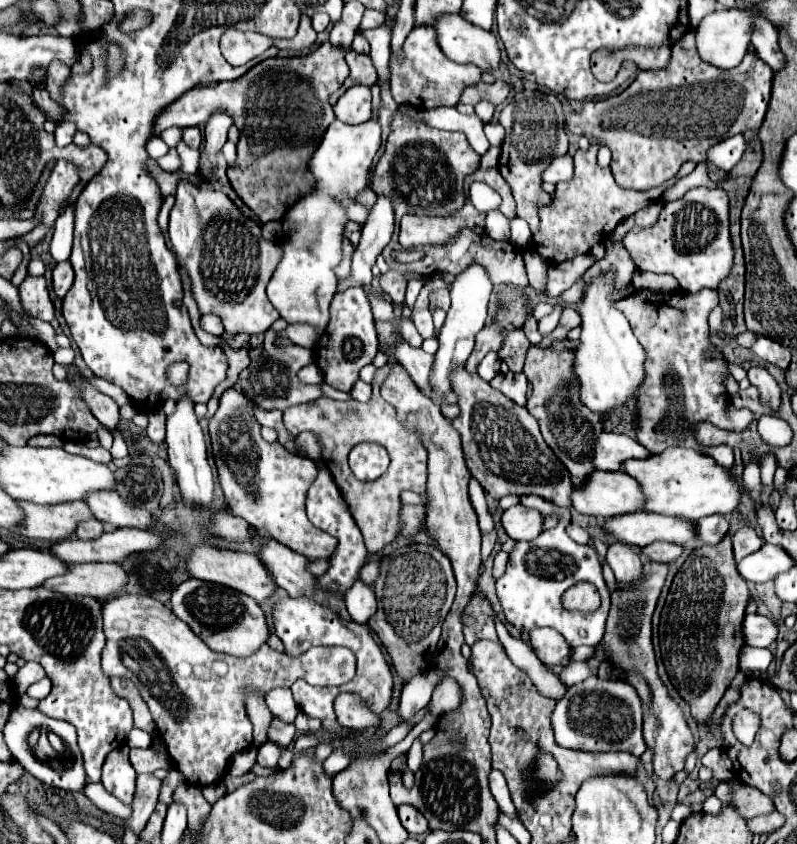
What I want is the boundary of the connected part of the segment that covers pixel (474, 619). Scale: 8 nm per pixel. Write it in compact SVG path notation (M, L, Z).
M475 593L463 611L463 625L465 625L463 633L465 633L467 645L475 645L481 639L497 641L493 615L495 615L495 611L489 605L489 601L483 595Z

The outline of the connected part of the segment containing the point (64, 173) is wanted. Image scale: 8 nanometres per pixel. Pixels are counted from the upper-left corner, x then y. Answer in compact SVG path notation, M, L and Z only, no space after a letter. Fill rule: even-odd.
M57 161L45 189L41 195L41 203L37 205L37 215L41 217L41 223L53 225L57 215L59 215L59 205L73 187L79 183L79 167L73 165L71 161Z

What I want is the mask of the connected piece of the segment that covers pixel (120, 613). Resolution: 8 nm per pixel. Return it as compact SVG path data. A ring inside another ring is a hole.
M121 593L109 601L101 601L103 631L107 637L103 649L103 671L109 677L127 677L141 691L147 703L159 735L163 737L169 757L175 767L185 775L187 781L199 785L211 785L223 779L227 761L247 749L253 743L253 725L245 713L243 689L255 687L265 693L273 687L291 687L297 679L305 679L309 685L343 685L355 675L355 655L345 647L311 647L299 657L287 657L285 653L273 651L269 645L259 647L249 657L233 657L211 651L169 607L153 599L151 595L129 595Z

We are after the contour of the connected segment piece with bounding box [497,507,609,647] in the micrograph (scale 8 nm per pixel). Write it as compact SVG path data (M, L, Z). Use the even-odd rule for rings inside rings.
M561 507L561 519L557 527L543 531L533 541L519 541L509 553L507 571L497 579L497 595L505 613L505 619L517 629L553 627L557 629L571 647L579 645L599 645L605 635L605 619L609 613L609 589L601 575L601 563L597 551L589 545L579 545L567 535L567 525L571 523L571 511ZM577 581L589 581L597 587L601 595L601 607L593 613L567 611L561 603L563 593Z

